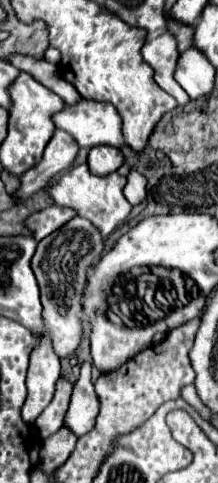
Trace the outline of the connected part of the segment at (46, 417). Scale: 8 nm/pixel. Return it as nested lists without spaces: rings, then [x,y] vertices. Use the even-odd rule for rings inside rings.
[[[62,376],[58,380],[58,384],[56,384],[54,400],[38,416],[38,420],[34,424],[41,439],[45,439],[56,433],[63,425],[66,410],[68,410],[68,402],[70,402],[70,394],[72,394],[72,384],[70,384],[68,378]]]

